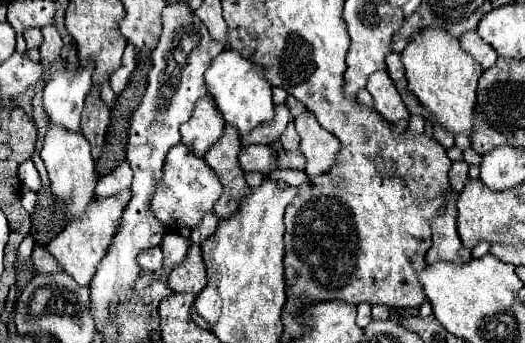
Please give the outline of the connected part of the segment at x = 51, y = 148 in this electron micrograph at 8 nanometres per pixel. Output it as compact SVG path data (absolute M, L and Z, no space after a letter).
M49 124L47 126L47 136L45 136L43 148L41 148L41 158L43 158L47 174L49 174L51 196L59 204L65 206L63 208L65 210L65 218L67 220L81 218L85 214L87 204L95 198L93 188L95 188L95 182L97 182L97 174L95 174L89 142L85 140L85 136L81 132L69 132L65 128Z

